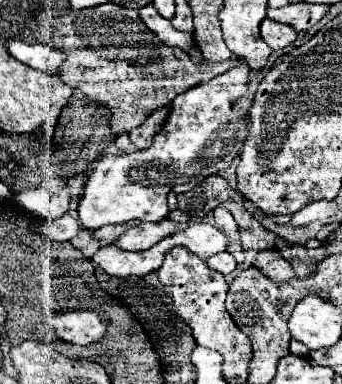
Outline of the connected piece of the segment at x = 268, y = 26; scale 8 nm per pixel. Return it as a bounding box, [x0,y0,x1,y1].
[260,18,296,50]

